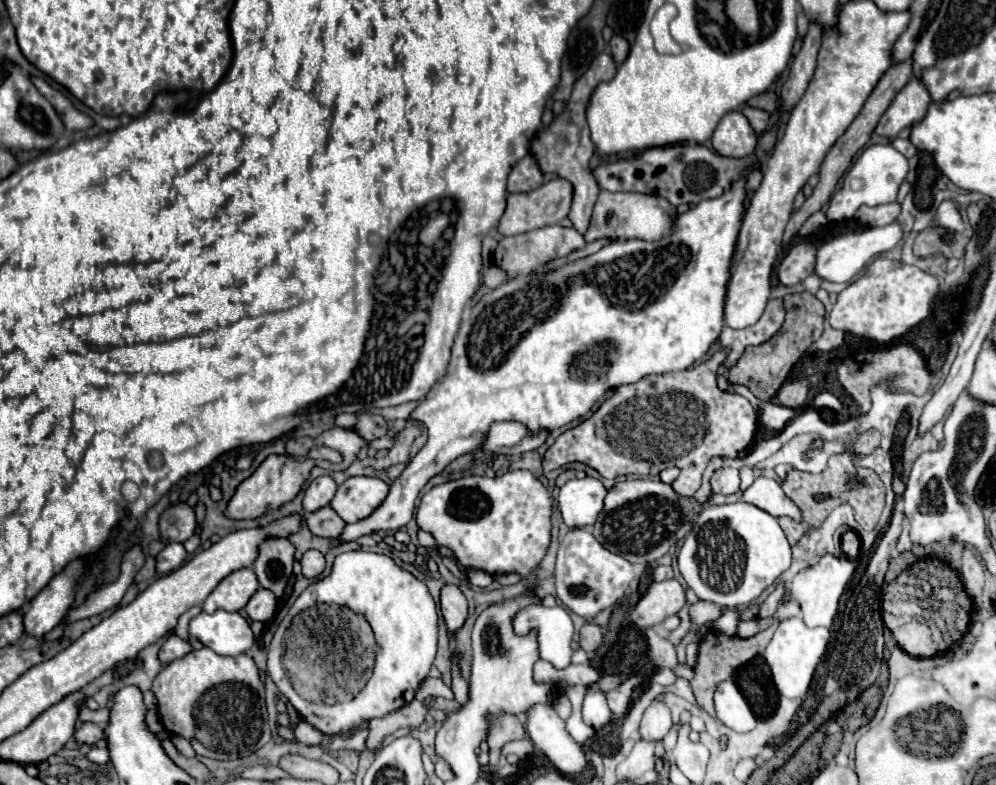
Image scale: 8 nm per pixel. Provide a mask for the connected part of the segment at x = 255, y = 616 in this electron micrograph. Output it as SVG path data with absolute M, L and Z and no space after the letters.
M258 588L256 594L250 598L250 602L246 604L246 612L252 620L258 622L268 622L274 616L276 610L276 596L274 592L266 590L266 588Z

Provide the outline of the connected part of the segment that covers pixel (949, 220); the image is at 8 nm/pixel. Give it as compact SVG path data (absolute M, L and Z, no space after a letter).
M944 200L938 208L936 208L936 216L934 216L934 224L946 230L954 230L954 232L962 232L964 230L964 222L958 210L958 204L954 200Z

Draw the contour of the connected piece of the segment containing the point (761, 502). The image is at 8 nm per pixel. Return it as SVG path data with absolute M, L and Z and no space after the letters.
M758 476L752 486L742 492L742 502L754 504L776 518L790 516L794 520L800 520L800 510L796 510L796 504L784 494L776 480L766 476Z

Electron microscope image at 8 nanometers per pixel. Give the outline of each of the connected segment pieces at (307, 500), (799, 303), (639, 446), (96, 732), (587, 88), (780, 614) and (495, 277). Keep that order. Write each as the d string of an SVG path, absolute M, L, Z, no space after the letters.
M320 476L320 478L312 480L312 484L308 486L308 490L304 494L304 500L302 500L304 512L310 514L310 512L316 512L316 510L328 506L330 500L336 494L336 488L338 486L330 476Z
M808 292L802 294L788 294L784 298L786 306L786 322L784 326L764 344L760 346L748 346L748 350L742 354L736 366L730 368L728 380L732 384L744 384L748 386L760 400L772 400L778 388L784 384L788 378L790 370L794 364L804 356L808 346L816 342L822 334L822 324L824 324L824 306L820 300L814 296L808 296Z
M728 350L716 352L710 360L696 368L682 372L666 372L656 376L646 376L636 384L616 388L616 394L602 402L602 406L576 428L566 430L556 438L556 442L544 454L544 470L560 468L568 462L584 462L598 470L604 478L618 478L626 474L656 476L664 468L680 468L680 476L674 482L674 490L680 496L694 496L700 488L704 468L712 456L736 458L750 447L756 432L756 412L744 396L724 394L716 386L716 370L722 364Z
M80 722L80 724L76 726L76 734L74 734L74 736L76 736L78 742L92 746L92 744L96 744L98 740L104 738L104 728L98 726L98 724L92 724L92 722Z
M606 52L596 56L594 64L588 68L588 72L582 78L578 78L578 82L574 84L572 98L566 104L562 116L556 118L550 124L550 128L540 130L536 134L536 138L532 140L532 148L530 148L532 156L536 158L536 162L538 162L542 172L558 174L560 178L568 178L574 184L574 200L572 200L572 208L570 208L570 216L568 218L572 220L574 228L580 234L584 234L588 230L592 208L594 208L594 202L596 202L598 192L600 192L600 188L596 186L596 180L592 178L590 168L588 168L588 162L590 162L590 158L594 154L594 142L590 138L590 128L588 128L588 122L586 122L586 106L590 102L590 96L592 96L594 88L600 82L612 80L614 74L616 74L616 64L614 64L612 56L608 56Z
M784 600L776 610L776 622L782 622L782 620L792 618L792 616L800 616L800 606L792 600Z
M488 266L488 268L484 268L484 272L482 272L482 280L484 280L484 284L488 286L488 288L498 288L502 282L506 282L508 278L506 278L506 274L504 274L504 270L500 270L500 268L496 268L496 266Z

